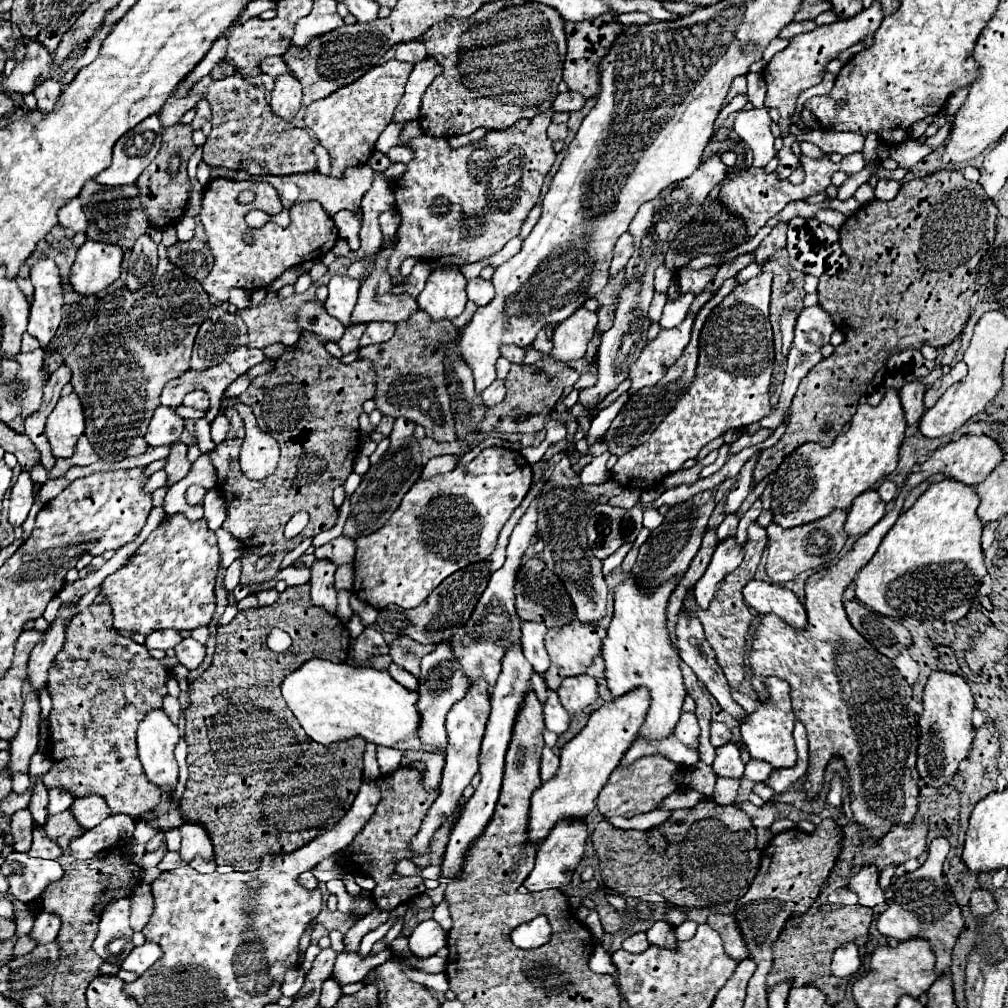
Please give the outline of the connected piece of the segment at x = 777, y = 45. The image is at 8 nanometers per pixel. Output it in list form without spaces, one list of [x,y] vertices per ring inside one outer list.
[[[774,38],[774,40],[768,44],[766,52],[764,52],[764,62],[768,62],[774,54],[778,54],[780,50],[784,50],[788,44],[790,44],[790,40],[784,40],[784,38]]]

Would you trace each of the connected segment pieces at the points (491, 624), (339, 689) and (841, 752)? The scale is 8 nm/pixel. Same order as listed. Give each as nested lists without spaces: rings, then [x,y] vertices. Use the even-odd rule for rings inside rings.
[[[534,500],[530,504],[530,508],[524,512],[524,516],[518,520],[518,524],[514,526],[512,534],[510,534],[510,542],[506,548],[506,562],[504,566],[488,580],[486,590],[482,592],[470,620],[458,628],[458,632],[450,638],[450,646],[454,648],[456,658],[460,660],[466,676],[474,682],[478,678],[484,678],[490,686],[496,684],[496,678],[500,674],[500,662],[504,652],[520,640],[520,618],[516,614],[514,608],[514,582],[516,582],[516,574],[522,566],[522,556],[526,554],[526,548],[532,544],[534,536],[538,534],[536,528],[536,512],[538,512],[538,500]]]
[[[312,658],[284,678],[282,696],[308,738],[318,744],[328,746],[360,736],[376,746],[388,746],[402,752],[440,750],[440,746],[424,746],[420,738],[416,738],[420,726],[420,712],[416,708],[418,692],[406,690],[386,670],[354,668]]]
[[[960,436],[956,440],[952,440],[950,444],[938,448],[928,462],[924,462],[920,466],[920,472],[914,472],[908,476],[906,484],[900,488],[898,496],[894,498],[892,510],[870,530],[866,532],[862,538],[858,538],[854,542],[854,548],[850,548],[850,552],[846,552],[846,556],[826,568],[826,570],[818,570],[816,574],[812,574],[806,582],[806,598],[804,598],[804,606],[806,606],[806,614],[808,614],[808,624],[806,628],[792,628],[788,626],[784,620],[780,620],[776,614],[764,614],[754,638],[750,642],[750,650],[748,650],[748,664],[752,670],[752,690],[756,692],[758,700],[768,700],[768,692],[766,692],[766,684],[764,678],[768,676],[778,676],[782,680],[786,680],[792,686],[792,700],[794,700],[794,712],[796,718],[800,718],[800,722],[804,724],[806,732],[808,732],[808,740],[810,740],[810,762],[808,762],[808,770],[806,770],[806,782],[804,782],[804,792],[808,800],[818,798],[820,790],[822,790],[822,782],[824,782],[824,772],[828,762],[836,756],[844,760],[844,766],[848,770],[850,776],[850,808],[852,814],[856,818],[856,822],[860,826],[864,826],[864,834],[872,836],[872,838],[882,838],[890,828],[894,828],[896,824],[912,824],[912,818],[918,812],[918,772],[916,772],[916,748],[918,748],[918,722],[914,712],[910,710],[910,702],[912,702],[912,688],[910,684],[904,680],[904,676],[896,670],[896,666],[892,664],[890,658],[886,658],[884,654],[876,652],[850,624],[844,606],[842,606],[842,594],[846,590],[846,586],[850,582],[854,582],[856,574],[870,562],[870,558],[876,554],[882,538],[886,536],[886,532],[894,526],[896,518],[902,512],[902,502],[906,498],[906,494],[918,486],[922,480],[942,472],[948,478],[954,478],[966,486],[976,486],[980,484],[988,472],[992,472],[992,468],[1000,466],[1004,460],[1004,452],[1002,448],[990,438],[990,436]]]

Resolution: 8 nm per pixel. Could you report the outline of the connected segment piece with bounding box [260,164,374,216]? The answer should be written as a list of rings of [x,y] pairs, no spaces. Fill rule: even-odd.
[[[362,164],[356,168],[348,168],[348,172],[344,172],[344,176],[340,178],[324,176],[320,172],[308,172],[308,174],[292,174],[292,176],[262,176],[260,180],[272,184],[278,190],[278,196],[286,208],[292,206],[294,202],[316,200],[330,216],[334,216],[340,210],[350,210],[354,214],[360,214],[360,198],[370,188],[372,178],[374,178],[374,170],[368,164]]]

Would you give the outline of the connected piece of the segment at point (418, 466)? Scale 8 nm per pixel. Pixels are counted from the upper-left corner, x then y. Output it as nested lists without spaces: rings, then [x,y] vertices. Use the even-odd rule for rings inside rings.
[[[398,418],[394,422],[388,450],[384,452],[380,462],[374,464],[364,474],[362,484],[358,486],[358,490],[350,498],[352,510],[350,510],[350,516],[344,526],[344,536],[358,538],[358,530],[370,530],[370,534],[380,530],[390,520],[392,512],[396,512],[396,508],[400,506],[404,494],[420,480],[424,462],[422,462],[420,444],[414,436],[414,428],[416,428],[416,424],[412,424],[412,420],[406,420],[406,418]]]

